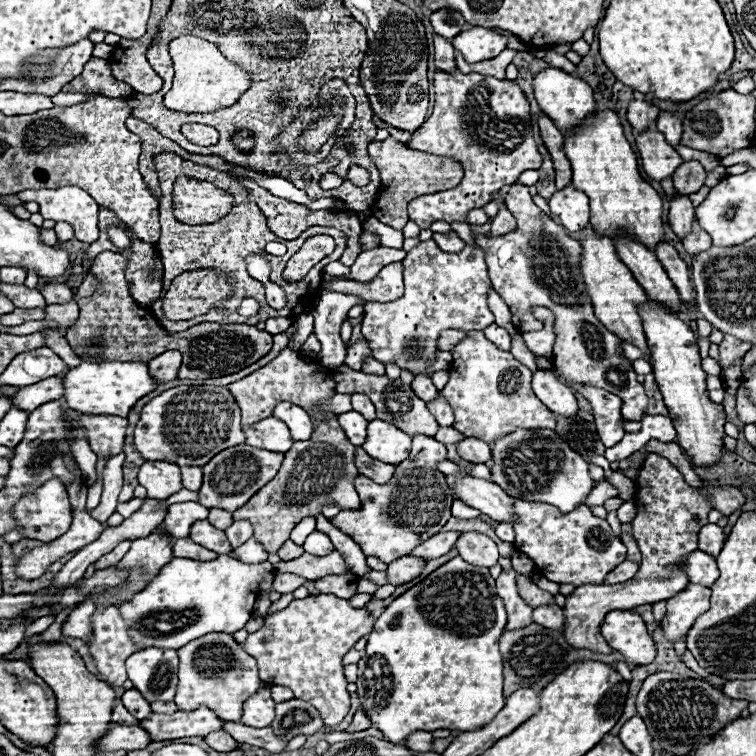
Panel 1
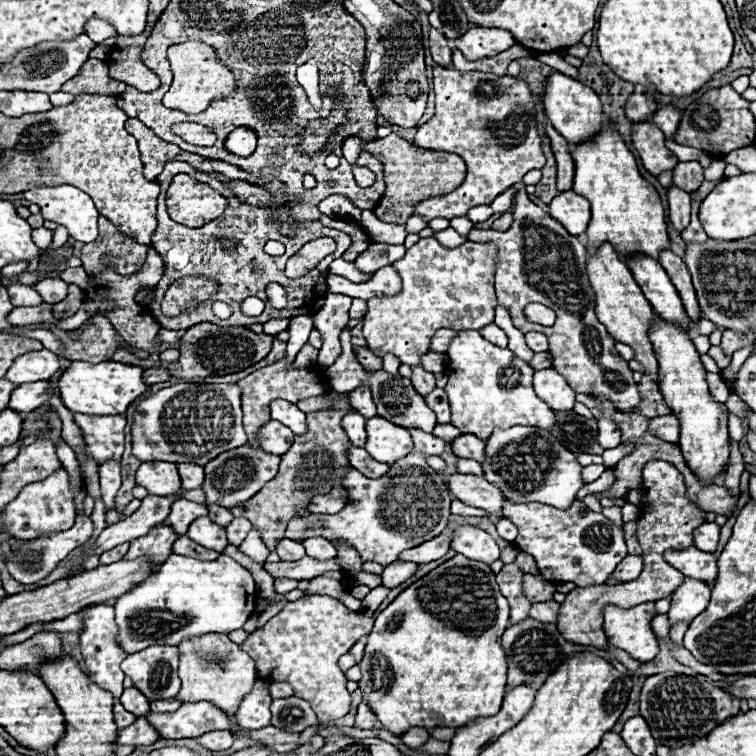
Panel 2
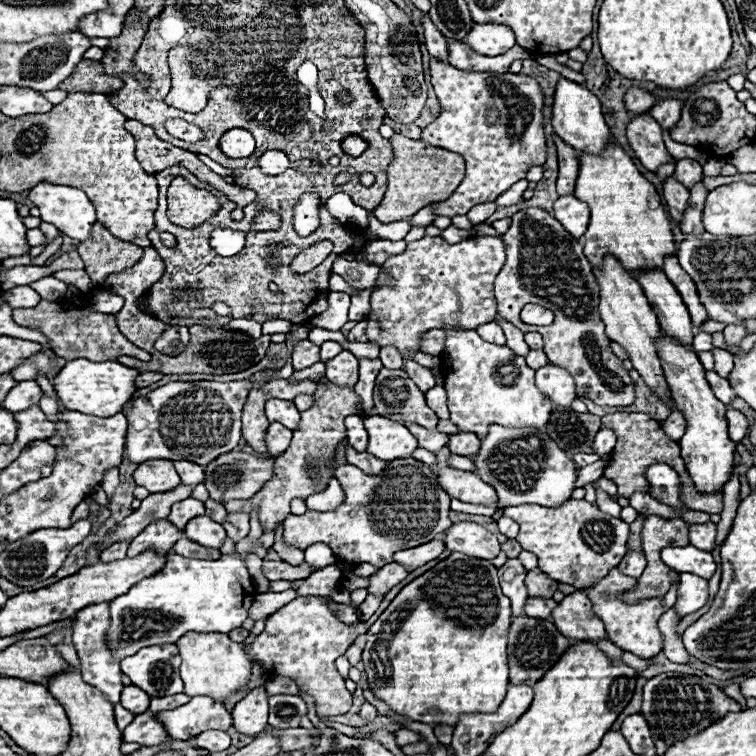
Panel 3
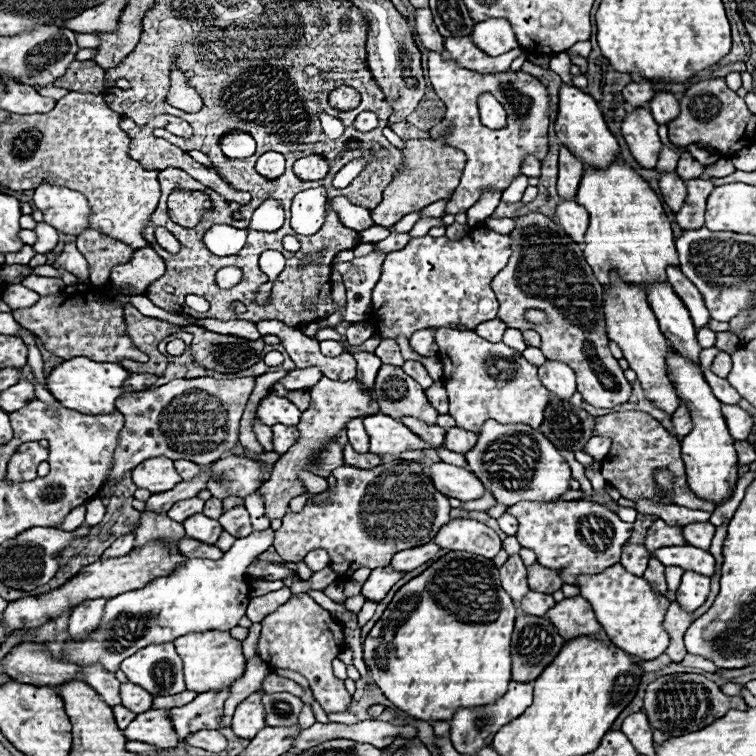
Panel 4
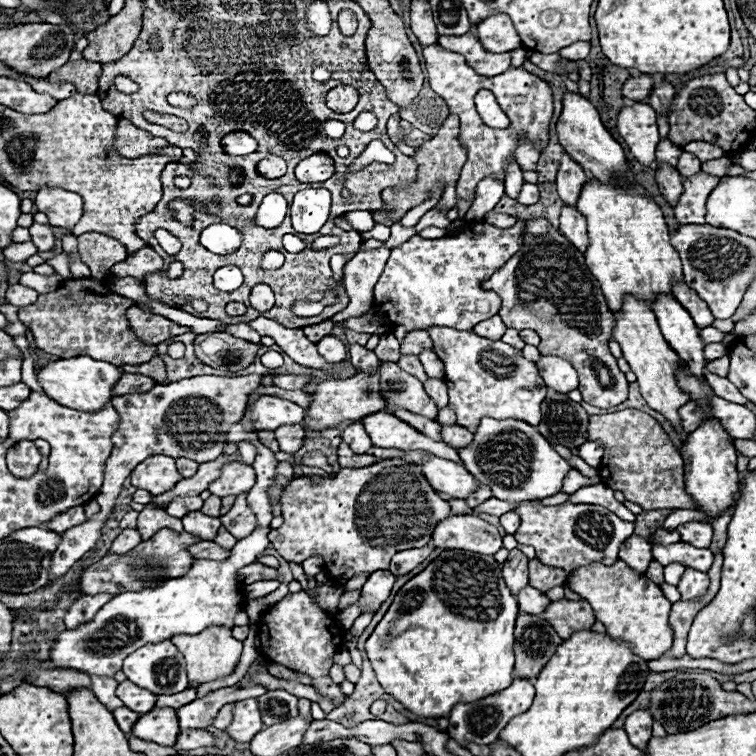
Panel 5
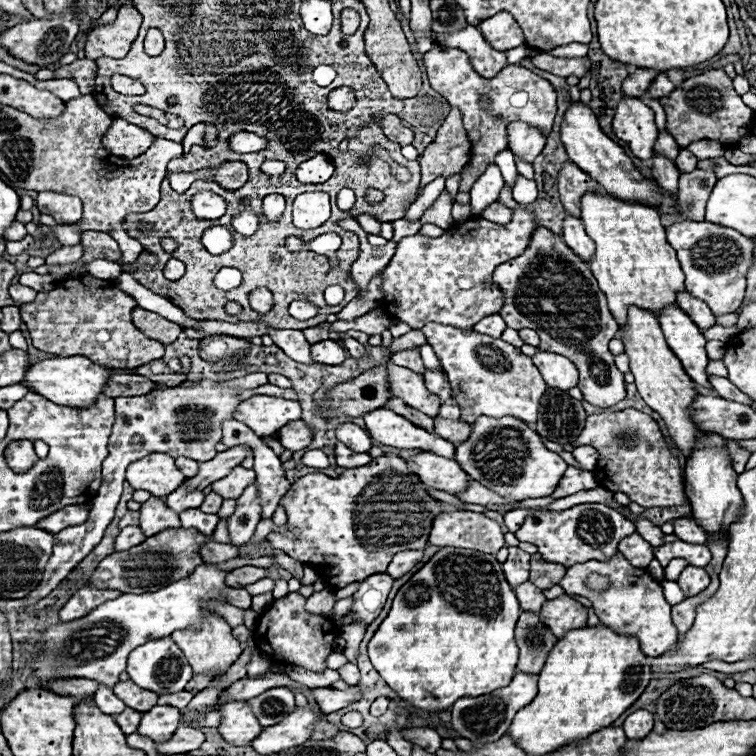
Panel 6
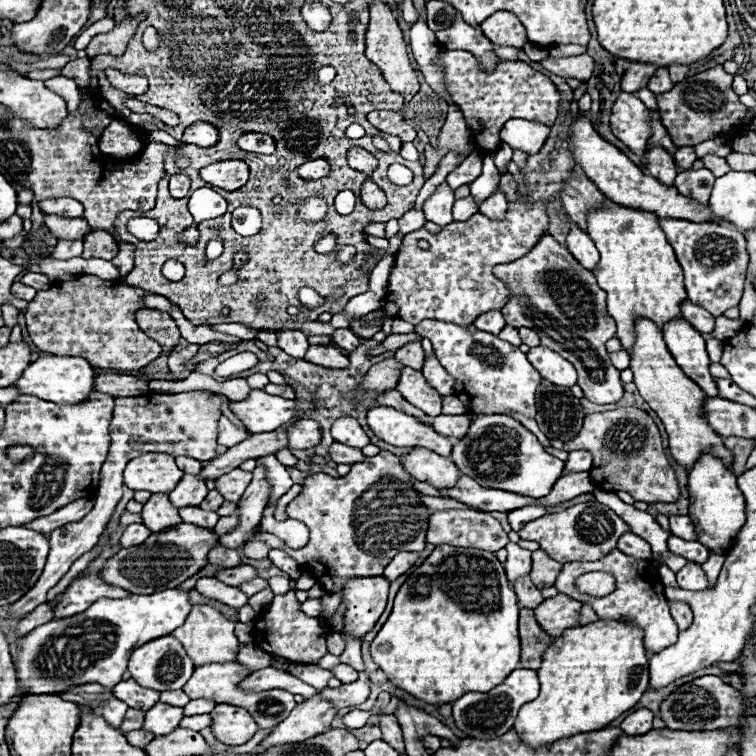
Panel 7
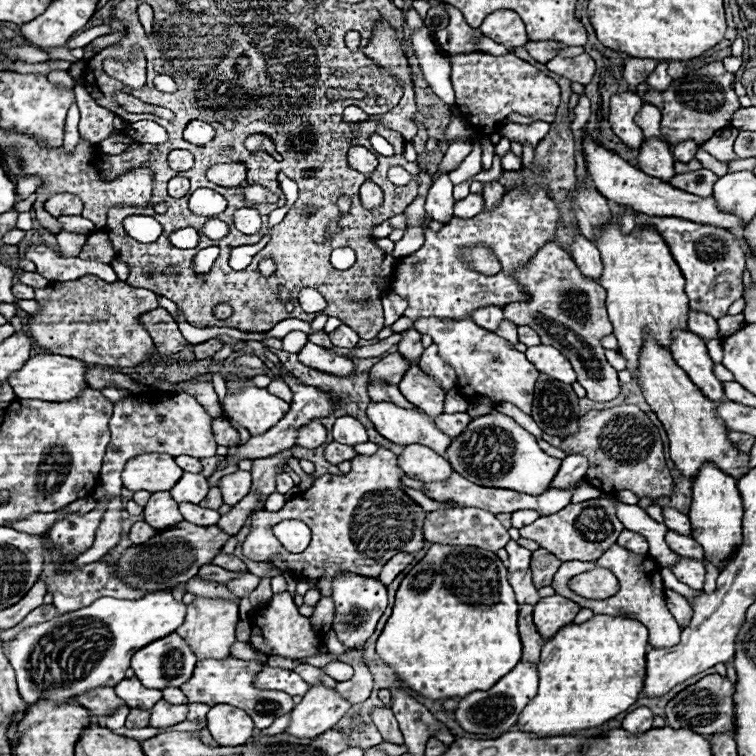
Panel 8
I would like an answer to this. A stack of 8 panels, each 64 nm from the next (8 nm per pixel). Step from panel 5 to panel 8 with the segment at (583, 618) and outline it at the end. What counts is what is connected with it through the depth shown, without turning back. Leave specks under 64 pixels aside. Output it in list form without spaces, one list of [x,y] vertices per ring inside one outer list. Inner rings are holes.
[[[548,596],[540,598],[534,606],[534,626],[544,636],[550,638],[558,628],[572,624],[580,606],[564,596]]]

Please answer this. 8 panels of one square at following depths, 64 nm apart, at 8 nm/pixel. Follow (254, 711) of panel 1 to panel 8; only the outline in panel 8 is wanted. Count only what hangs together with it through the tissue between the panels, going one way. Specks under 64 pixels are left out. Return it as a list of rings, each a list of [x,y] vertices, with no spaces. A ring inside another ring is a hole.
[[[216,704],[208,712],[208,730],[220,746],[240,746],[252,736],[254,722],[240,708]]]

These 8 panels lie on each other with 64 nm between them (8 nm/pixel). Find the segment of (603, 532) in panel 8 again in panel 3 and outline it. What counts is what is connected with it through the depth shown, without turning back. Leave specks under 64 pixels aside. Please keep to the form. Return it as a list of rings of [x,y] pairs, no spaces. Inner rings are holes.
[[[568,500],[562,506],[540,506],[540,504],[518,504],[504,508],[504,516],[518,520],[520,532],[516,540],[524,550],[538,556],[538,568],[550,578],[586,588],[598,578],[606,576],[610,568],[618,566],[626,554],[628,524],[620,518],[604,514],[596,504],[586,500]]]

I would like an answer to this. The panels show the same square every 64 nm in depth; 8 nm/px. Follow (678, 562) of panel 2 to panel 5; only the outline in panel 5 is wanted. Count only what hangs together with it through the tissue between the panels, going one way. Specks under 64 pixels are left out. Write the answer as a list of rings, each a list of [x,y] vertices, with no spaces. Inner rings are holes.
[[[676,542],[670,546],[654,546],[652,554],[654,554],[654,560],[658,560],[662,566],[680,562],[686,568],[694,568],[702,572],[710,570],[712,558],[714,558],[714,554],[708,548],[696,548],[686,542]]]

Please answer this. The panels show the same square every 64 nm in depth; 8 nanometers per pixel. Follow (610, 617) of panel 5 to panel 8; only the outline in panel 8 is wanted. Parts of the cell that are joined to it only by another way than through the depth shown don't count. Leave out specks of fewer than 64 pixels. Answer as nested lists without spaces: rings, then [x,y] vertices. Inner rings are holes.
[[[612,544],[604,554],[602,558],[596,562],[598,566],[602,568],[610,568],[614,572],[614,576],[618,578],[620,582],[620,592],[606,598],[606,600],[588,600],[588,598],[582,598],[578,594],[574,594],[570,588],[568,588],[568,580],[574,576],[574,574],[580,574],[580,572],[586,572],[586,570],[592,570],[594,564],[590,562],[578,562],[578,560],[572,560],[572,562],[564,562],[560,566],[560,570],[556,572],[554,576],[554,582],[552,582],[552,588],[556,594],[564,596],[564,598],[570,598],[572,602],[576,602],[578,606],[582,608],[590,608],[594,614],[612,614],[612,616],[628,616],[628,618],[636,618],[640,620],[648,632],[650,632],[650,638],[648,638],[648,644],[652,648],[670,648],[674,644],[680,642],[680,626],[678,622],[674,620],[674,616],[670,614],[668,606],[666,606],[666,598],[664,598],[664,582],[662,582],[662,576],[660,576],[660,564],[648,556],[648,554],[634,554],[630,550],[626,550],[624,546],[618,546],[618,544]]]

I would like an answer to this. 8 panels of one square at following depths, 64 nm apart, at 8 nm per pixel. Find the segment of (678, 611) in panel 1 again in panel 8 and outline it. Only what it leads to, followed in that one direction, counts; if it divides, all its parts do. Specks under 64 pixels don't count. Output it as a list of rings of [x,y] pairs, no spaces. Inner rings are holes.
[[[680,556],[680,560],[678,560],[676,564],[672,564],[672,566],[668,566],[668,568],[672,570],[672,574],[674,574],[680,582],[688,584],[690,588],[698,588],[698,590],[702,590],[706,568],[704,568],[704,564],[702,564],[700,560]]]

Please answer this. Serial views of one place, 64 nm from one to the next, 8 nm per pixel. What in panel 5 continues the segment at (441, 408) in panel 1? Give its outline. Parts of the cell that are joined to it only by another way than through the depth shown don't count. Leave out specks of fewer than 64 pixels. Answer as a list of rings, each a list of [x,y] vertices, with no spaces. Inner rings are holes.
[[[428,378],[424,382],[424,390],[428,392],[430,398],[436,400],[438,408],[444,408],[448,404],[448,390],[446,390],[446,380],[444,378]]]

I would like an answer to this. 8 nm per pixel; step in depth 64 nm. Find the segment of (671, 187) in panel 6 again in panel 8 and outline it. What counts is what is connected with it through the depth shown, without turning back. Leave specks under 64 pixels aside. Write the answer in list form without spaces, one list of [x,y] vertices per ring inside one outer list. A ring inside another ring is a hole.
[[[660,138],[644,140],[632,164],[644,174],[660,178],[662,182],[668,182],[670,176],[674,176],[674,156],[672,156],[670,144],[666,144]]]

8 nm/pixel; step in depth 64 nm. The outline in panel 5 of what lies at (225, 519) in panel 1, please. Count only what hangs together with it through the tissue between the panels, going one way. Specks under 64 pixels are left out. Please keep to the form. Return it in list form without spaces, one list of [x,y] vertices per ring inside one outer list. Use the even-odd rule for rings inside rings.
[[[210,496],[204,500],[202,512],[208,516],[220,516],[220,498],[218,496]]]

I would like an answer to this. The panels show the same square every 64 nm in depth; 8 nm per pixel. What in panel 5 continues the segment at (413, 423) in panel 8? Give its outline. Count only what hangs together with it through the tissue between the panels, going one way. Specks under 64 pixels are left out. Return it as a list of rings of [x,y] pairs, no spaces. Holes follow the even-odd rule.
[[[380,410],[374,414],[368,414],[362,418],[364,428],[368,432],[368,436],[372,438],[372,444],[378,448],[398,448],[398,450],[426,450],[434,456],[442,456],[446,460],[458,460],[458,452],[456,448],[448,446],[442,440],[432,440],[428,436],[424,436],[422,432],[418,432],[416,428],[412,428],[410,424],[406,424],[404,420],[396,418],[394,414]]]

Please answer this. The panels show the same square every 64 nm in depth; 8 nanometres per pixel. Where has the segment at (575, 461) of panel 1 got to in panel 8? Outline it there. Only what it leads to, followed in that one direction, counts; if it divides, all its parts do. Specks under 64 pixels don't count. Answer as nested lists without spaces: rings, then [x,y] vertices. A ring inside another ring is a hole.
[[[500,412],[472,418],[466,430],[452,440],[446,450],[446,458],[458,474],[466,476],[474,484],[486,484],[488,488],[512,488],[514,492],[528,492],[532,496],[546,492],[560,468],[558,458],[544,454],[530,432]]]

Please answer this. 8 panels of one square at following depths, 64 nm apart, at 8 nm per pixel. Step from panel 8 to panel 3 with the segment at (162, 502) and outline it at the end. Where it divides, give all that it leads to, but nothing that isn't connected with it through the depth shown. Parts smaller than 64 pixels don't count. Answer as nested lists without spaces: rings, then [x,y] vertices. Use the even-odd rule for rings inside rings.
[[[152,520],[136,538],[132,538],[128,556],[138,556],[138,552],[144,552],[146,548],[154,548],[156,552],[168,554],[172,544],[182,538],[180,528],[176,528],[170,520]]]

